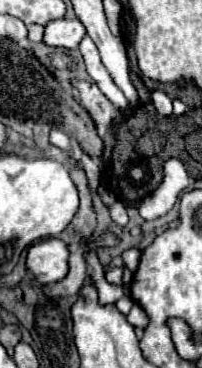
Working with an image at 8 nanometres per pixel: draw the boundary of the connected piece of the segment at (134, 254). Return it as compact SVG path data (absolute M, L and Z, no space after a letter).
M131 248L123 252L121 258L127 268L134 273L138 268L140 262L141 252L137 249Z

